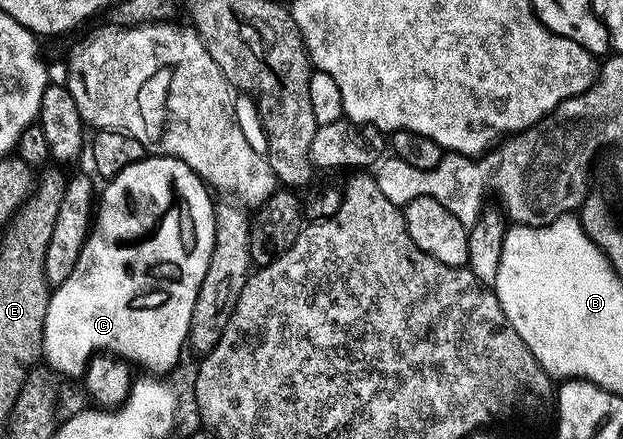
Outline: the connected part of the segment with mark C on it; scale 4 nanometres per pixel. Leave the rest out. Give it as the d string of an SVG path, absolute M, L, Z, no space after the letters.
M154 155L136 161L128 165L116 177L109 180L101 188L100 198L96 203L96 214L92 219L90 234L87 235L84 245L80 249L80 257L76 257L76 265L72 273L62 283L53 288L46 324L44 325L44 337L42 338L42 353L48 366L57 371L59 376L78 375L85 376L86 366L96 353L109 353L119 359L125 359L131 364L139 363L147 367L150 373L166 373L178 363L182 355L182 346L187 346L190 338L190 326L192 325L192 311L196 309L196 297L200 293L200 285L204 281L204 273L208 273L208 261L212 257L214 248L214 208L215 200L210 200L211 188L203 183L202 178L192 170L190 166L179 159L171 159L168 155Z

